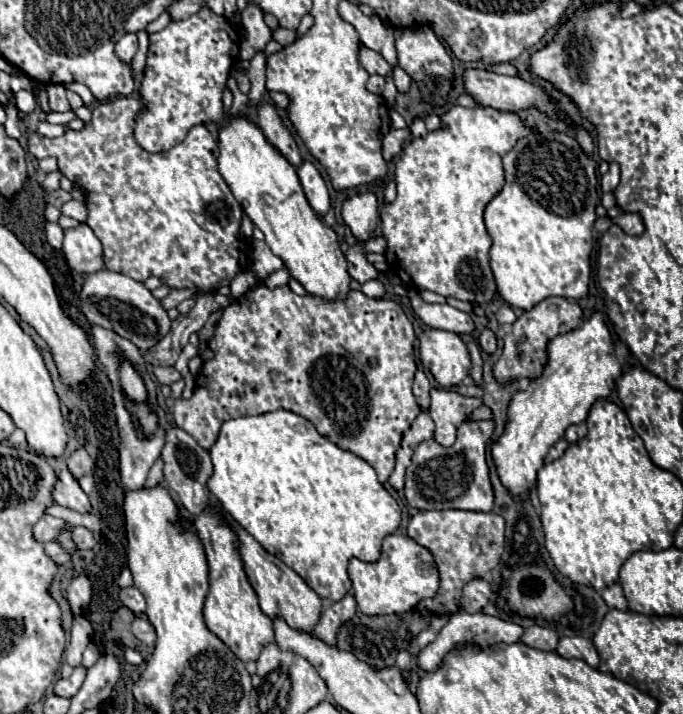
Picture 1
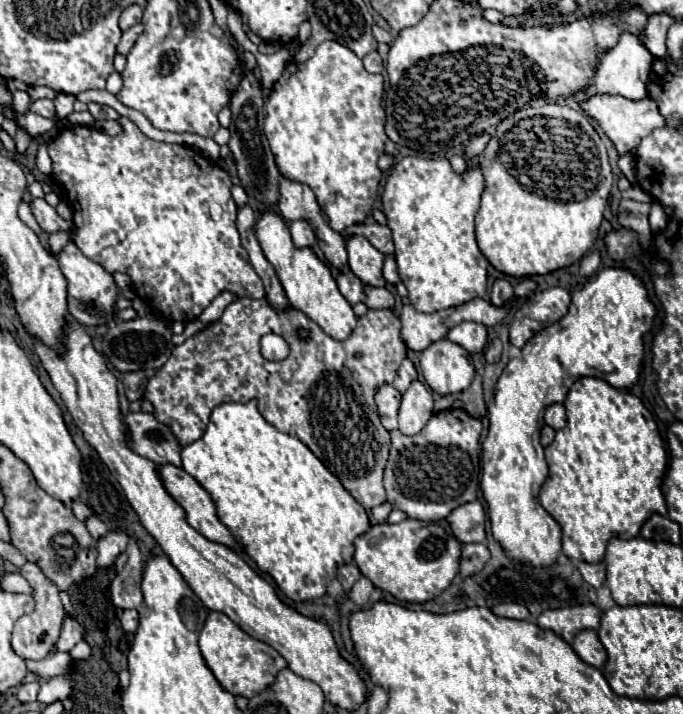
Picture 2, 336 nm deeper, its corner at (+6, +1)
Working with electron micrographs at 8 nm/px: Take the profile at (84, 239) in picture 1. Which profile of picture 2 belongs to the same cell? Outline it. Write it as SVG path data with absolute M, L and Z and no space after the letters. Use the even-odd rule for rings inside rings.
M32 198L32 212L34 212L40 228L46 230L48 234L54 234L54 232L70 232L72 234L74 232L74 222L58 216L58 212L40 198Z

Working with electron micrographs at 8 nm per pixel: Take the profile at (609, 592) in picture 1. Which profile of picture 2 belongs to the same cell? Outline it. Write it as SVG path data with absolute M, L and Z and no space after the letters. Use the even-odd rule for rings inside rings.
M578 562L578 570L582 574L582 578L592 584L594 588L600 588L606 580L606 566L604 562L598 562L598 564L586 564L586 562Z

